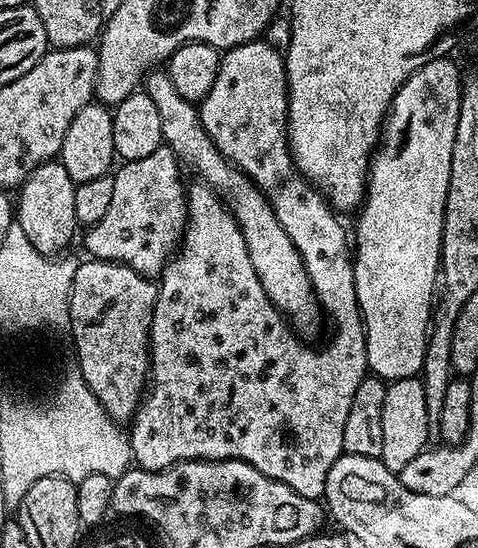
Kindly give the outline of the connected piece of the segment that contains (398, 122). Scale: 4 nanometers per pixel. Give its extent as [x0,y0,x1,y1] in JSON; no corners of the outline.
[353,57,461,381]

